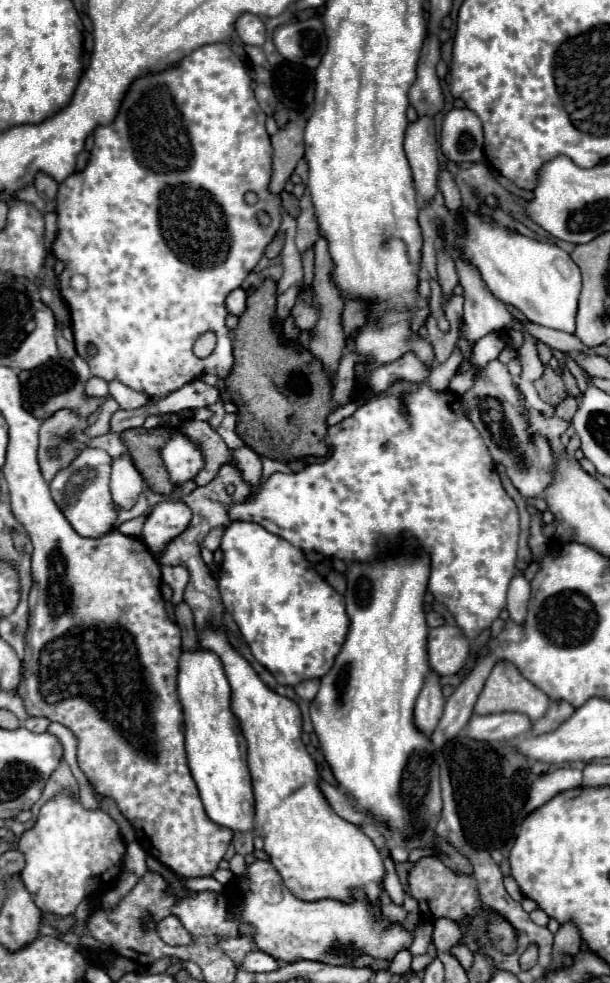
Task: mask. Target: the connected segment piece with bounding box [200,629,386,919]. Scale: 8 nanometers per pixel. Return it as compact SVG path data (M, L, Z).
M208 629L208 633L200 635L200 647L212 649L224 663L224 671L228 677L228 683L232 685L232 711L240 719L240 727L244 731L246 743L248 743L248 767L252 773L252 787L256 797L256 817L254 827L256 835L264 839L264 851L270 857L270 863L280 873L284 885L288 891L302 899L302 901L320 901L320 899L336 899L350 903L354 901L354 889L360 889L366 897L366 903L370 905L372 917L380 917L380 897L384 893L384 861L378 853L376 845L370 837L366 837L356 825L344 821L328 805L324 805L324 797L320 797L320 789L316 789L318 771L314 759L308 755L304 743L302 743L302 715L298 705L292 699L286 699L274 691L270 691L252 665L238 655L232 645L228 645L228 639L224 633L216 633L214 629Z

